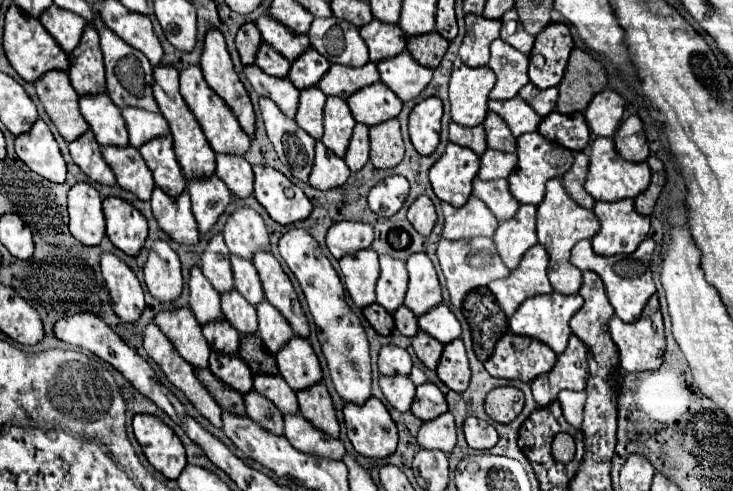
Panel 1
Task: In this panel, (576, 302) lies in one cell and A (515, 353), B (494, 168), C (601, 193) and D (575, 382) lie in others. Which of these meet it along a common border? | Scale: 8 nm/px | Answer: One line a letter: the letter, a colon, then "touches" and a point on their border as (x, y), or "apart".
A: touches (535, 339)
B: apart
C: apart
D: touches (566, 346)

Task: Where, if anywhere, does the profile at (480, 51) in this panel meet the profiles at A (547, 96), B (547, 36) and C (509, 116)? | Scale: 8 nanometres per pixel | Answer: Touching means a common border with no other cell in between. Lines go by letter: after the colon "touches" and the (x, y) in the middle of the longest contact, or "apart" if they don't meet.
A: apart
B: apart
C: apart

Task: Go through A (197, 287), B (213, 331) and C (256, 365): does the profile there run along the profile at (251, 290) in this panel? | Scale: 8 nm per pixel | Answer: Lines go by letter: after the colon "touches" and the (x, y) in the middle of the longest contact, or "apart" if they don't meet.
A: apart
B: apart
C: apart

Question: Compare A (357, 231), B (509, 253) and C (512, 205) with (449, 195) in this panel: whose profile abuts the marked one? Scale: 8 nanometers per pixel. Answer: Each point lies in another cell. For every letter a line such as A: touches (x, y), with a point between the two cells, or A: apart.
A: apart
B: apart
C: touches (472, 184)

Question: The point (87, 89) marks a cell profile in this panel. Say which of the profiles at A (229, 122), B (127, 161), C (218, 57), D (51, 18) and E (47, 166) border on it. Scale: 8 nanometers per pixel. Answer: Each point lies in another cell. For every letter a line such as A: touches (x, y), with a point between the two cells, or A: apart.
A: apart
B: apart
C: apart
D: touches (80, 39)
E: apart

